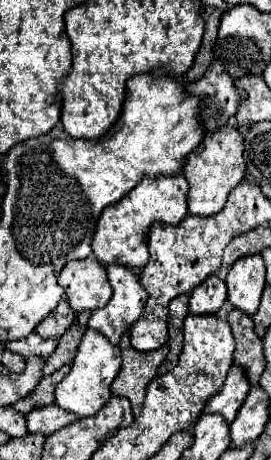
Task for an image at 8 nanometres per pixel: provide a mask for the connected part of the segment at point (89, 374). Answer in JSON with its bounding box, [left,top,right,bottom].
[55,329,121,417]

